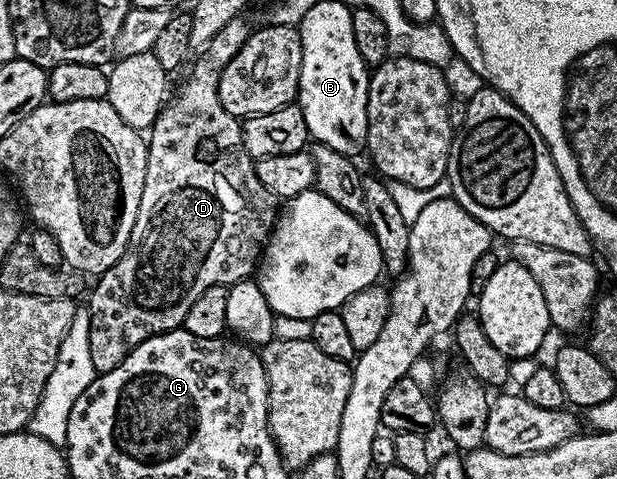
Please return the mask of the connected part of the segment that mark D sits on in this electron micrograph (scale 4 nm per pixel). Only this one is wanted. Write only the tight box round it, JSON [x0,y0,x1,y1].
[87,16,279,375]

